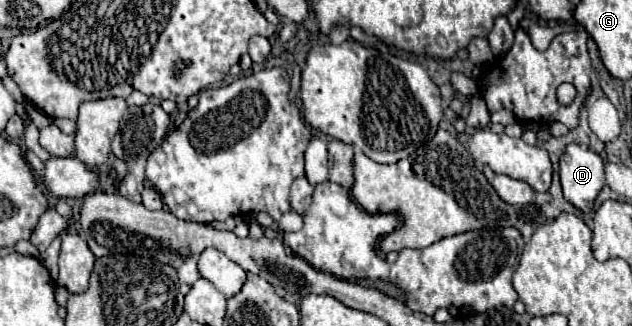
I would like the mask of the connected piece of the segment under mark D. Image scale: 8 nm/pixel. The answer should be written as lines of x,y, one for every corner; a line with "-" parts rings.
576,148
576,152
562,154
560,158
560,182
564,198
580,208
584,214
592,212
594,200
604,188
604,162
588,150

